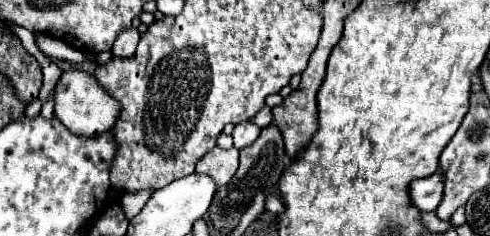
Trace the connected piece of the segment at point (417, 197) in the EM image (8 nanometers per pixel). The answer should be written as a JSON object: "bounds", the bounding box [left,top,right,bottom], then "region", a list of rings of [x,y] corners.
{"bounds":[409,172,443,212],"region":[[[435,172],[429,178],[413,180],[409,186],[409,198],[419,212],[433,212],[443,198],[443,176]]]}

